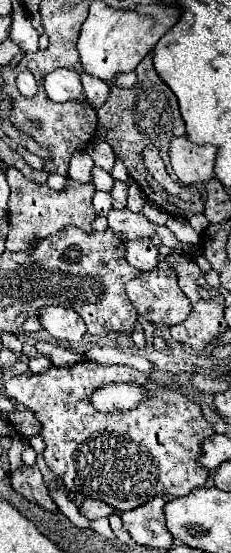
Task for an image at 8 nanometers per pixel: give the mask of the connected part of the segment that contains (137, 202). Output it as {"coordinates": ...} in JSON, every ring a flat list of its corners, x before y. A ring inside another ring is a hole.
{"coordinates":[[131,179,129,181,129,199,127,199,127,207,131,209,131,211,141,211,143,209,143,203,145,203,145,195,143,195,143,191,141,191,141,187]]}

